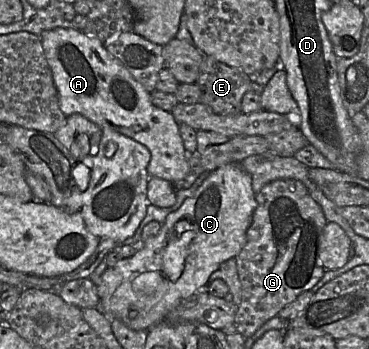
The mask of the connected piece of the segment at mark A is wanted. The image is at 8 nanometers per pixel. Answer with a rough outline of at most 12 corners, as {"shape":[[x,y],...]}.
{"shape":[[40,38],[66,116],[144,145],[150,177],[189,165],[179,123],[101,40]]}

